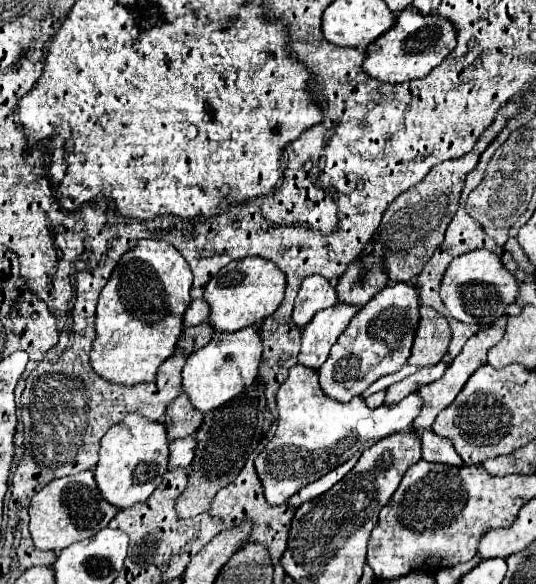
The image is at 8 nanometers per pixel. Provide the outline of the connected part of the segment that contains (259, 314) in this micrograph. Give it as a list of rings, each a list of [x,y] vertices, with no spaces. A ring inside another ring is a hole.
[[[244,257],[222,267],[204,287],[204,301],[210,305],[208,323],[216,333],[240,331],[244,327],[260,325],[266,317],[270,317],[284,295],[286,277],[272,263],[262,257]]]

